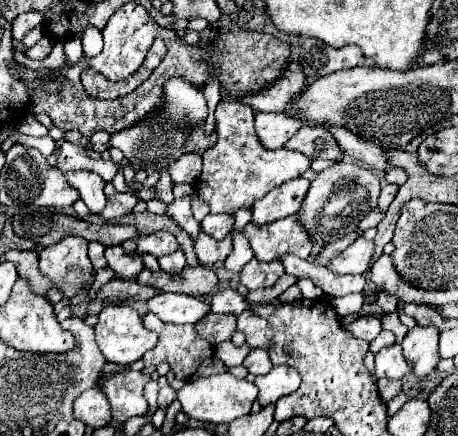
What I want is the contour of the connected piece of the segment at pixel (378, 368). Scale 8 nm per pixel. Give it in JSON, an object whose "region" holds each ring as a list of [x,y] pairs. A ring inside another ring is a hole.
{"region":[[[399,344],[383,348],[375,356],[375,376],[377,378],[383,378],[383,376],[403,378],[409,372],[411,372],[411,364],[407,364],[407,360],[403,358],[403,352],[401,352]]]}

